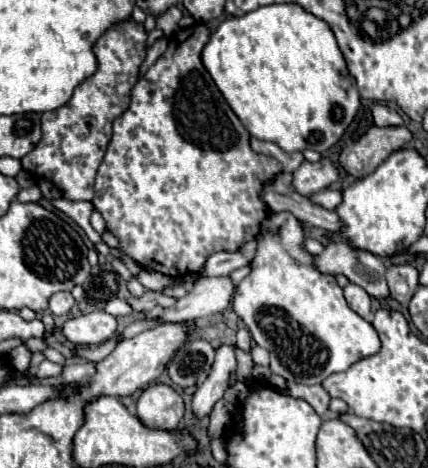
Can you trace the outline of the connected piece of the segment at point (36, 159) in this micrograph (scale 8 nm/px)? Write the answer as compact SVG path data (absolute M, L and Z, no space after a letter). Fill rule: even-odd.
M125 20L109 28L93 48L99 62L97 72L75 88L67 104L41 114L43 136L35 150L21 158L21 164L29 174L33 174L33 178L51 180L63 190L67 200L91 200L95 196L93 184L97 168L111 140L113 120L129 106L131 88L137 82L139 66L147 54L145 40L147 32L143 24L135 24L133 20Z

